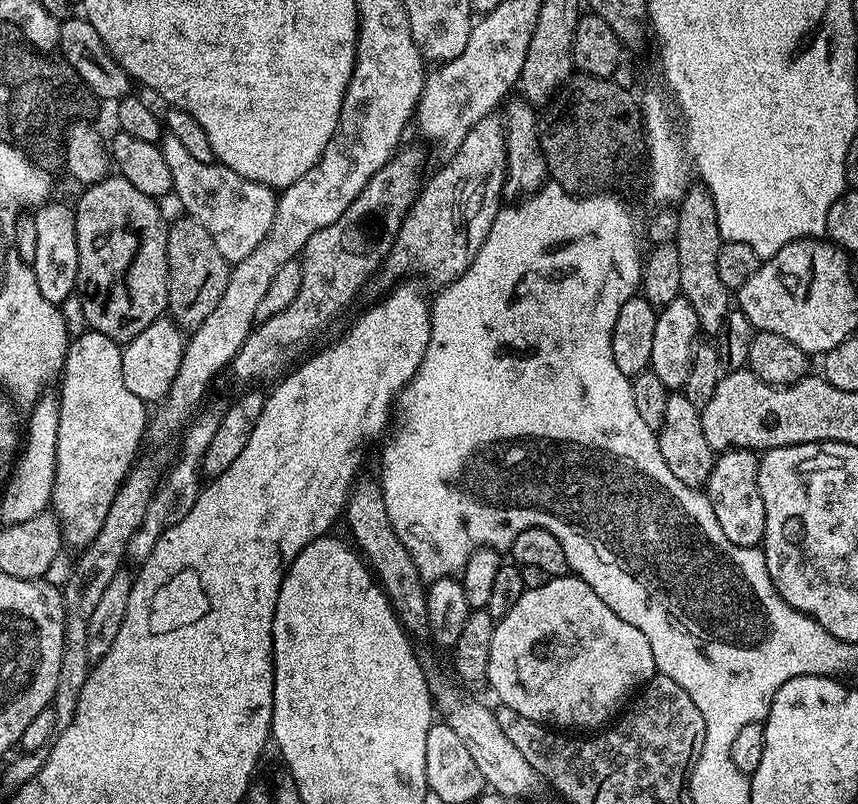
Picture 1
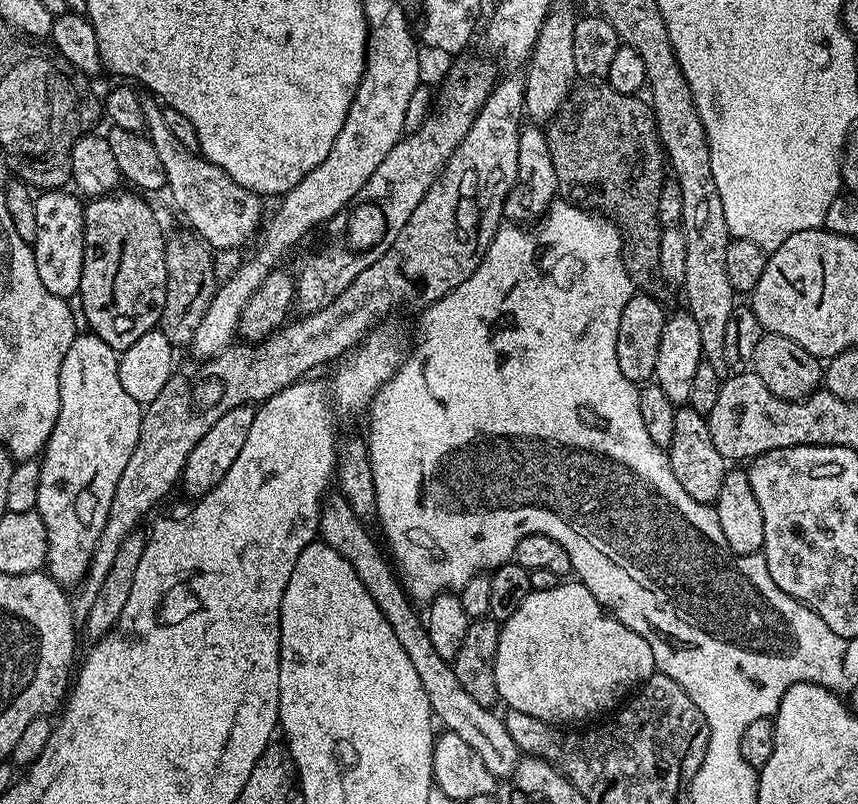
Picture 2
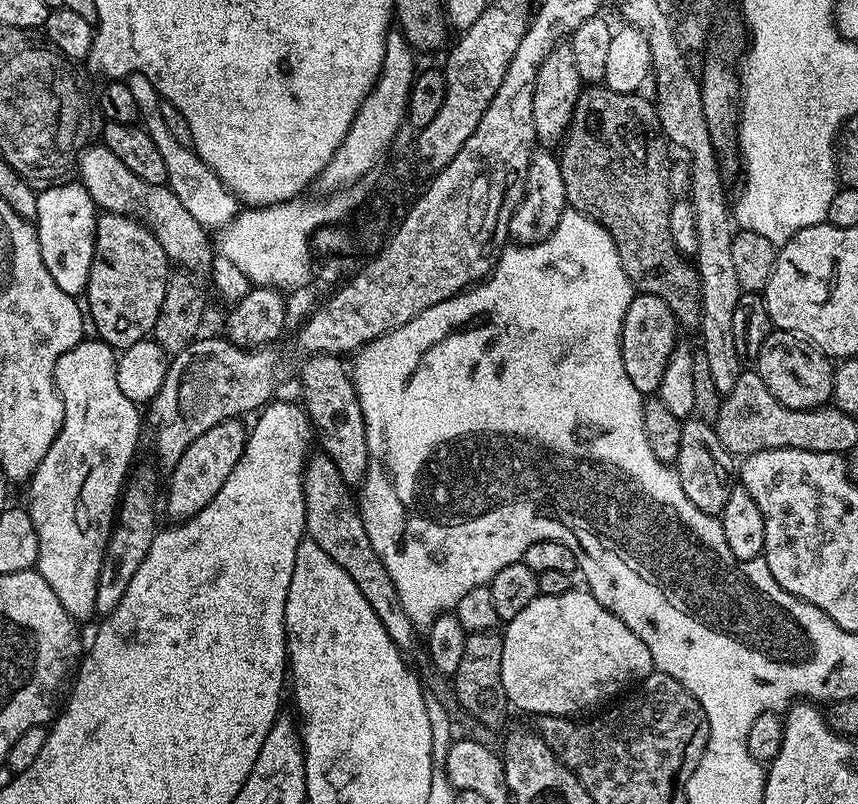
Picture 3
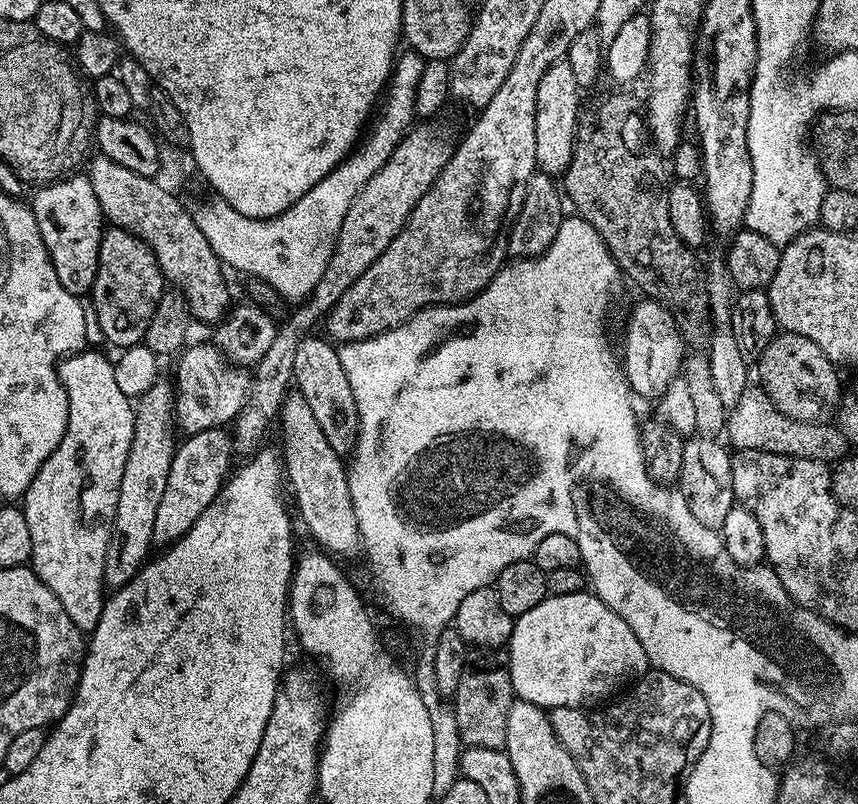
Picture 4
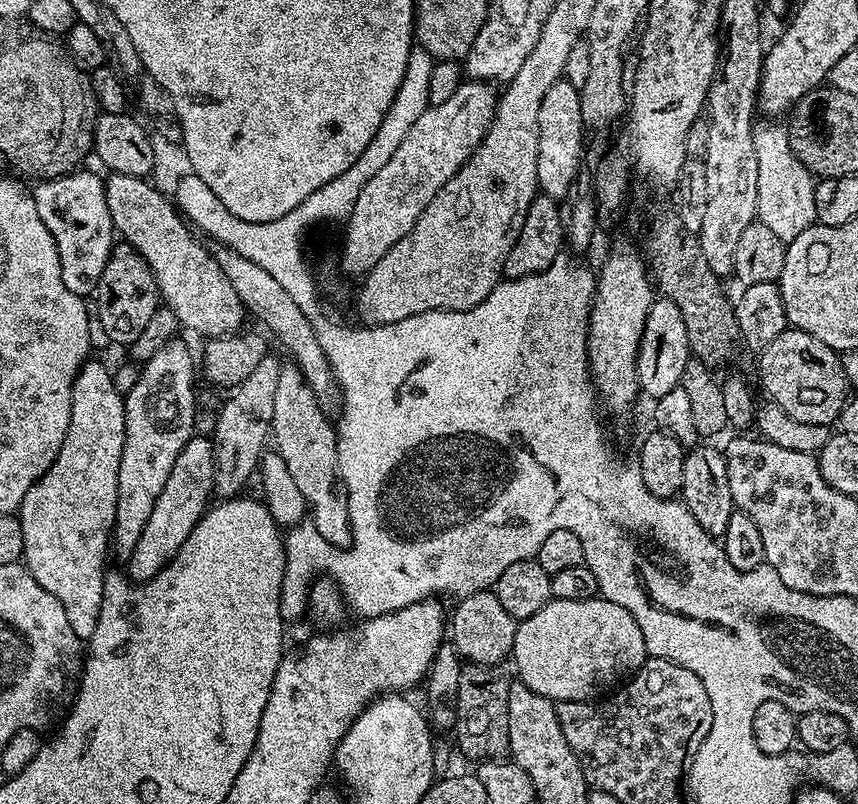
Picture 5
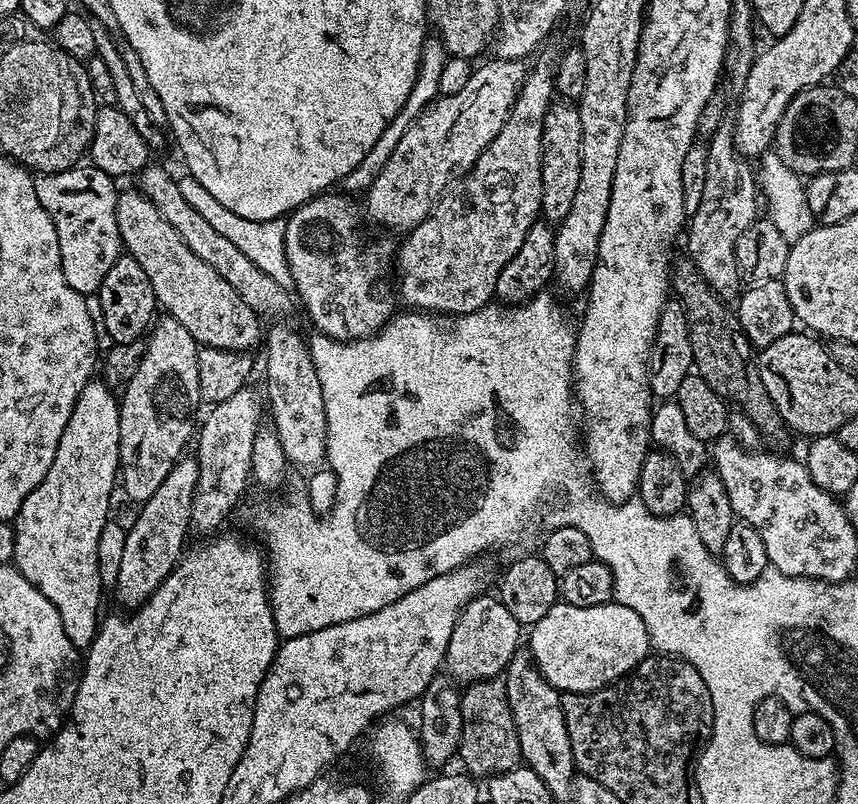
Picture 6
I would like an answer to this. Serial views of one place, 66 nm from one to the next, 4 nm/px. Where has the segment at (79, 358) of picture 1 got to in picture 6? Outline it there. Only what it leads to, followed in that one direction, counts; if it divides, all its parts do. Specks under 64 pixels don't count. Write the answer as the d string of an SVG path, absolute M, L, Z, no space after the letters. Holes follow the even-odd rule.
M93 378L82 390L66 430L62 430L62 442L58 442L58 454L42 478L42 482L22 502L20 512L14 521L14 566L50 602L62 618L62 630L75 648L87 650L98 631L100 612L100 588L102 581L98 570L98 538L102 526L110 523L108 507L112 504L112 491L118 488L120 471L120 401L117 393L104 383L103 379Z

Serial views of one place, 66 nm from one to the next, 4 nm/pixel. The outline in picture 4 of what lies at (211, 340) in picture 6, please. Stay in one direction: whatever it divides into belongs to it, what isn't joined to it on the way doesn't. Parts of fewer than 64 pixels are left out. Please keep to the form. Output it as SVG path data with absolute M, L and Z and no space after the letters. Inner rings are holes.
M96 154L91 160L86 175L90 186L94 186L94 195L104 211L105 221L133 232L150 246L165 281L184 297L189 313L195 319L197 316L209 326L223 320L230 301L224 276L220 273L220 259L210 250L210 242L206 242L202 230L198 230L191 211L187 207L184 209L181 197L162 190L153 177L134 174L134 170L126 170L126 166L118 166L118 162L110 158Z

